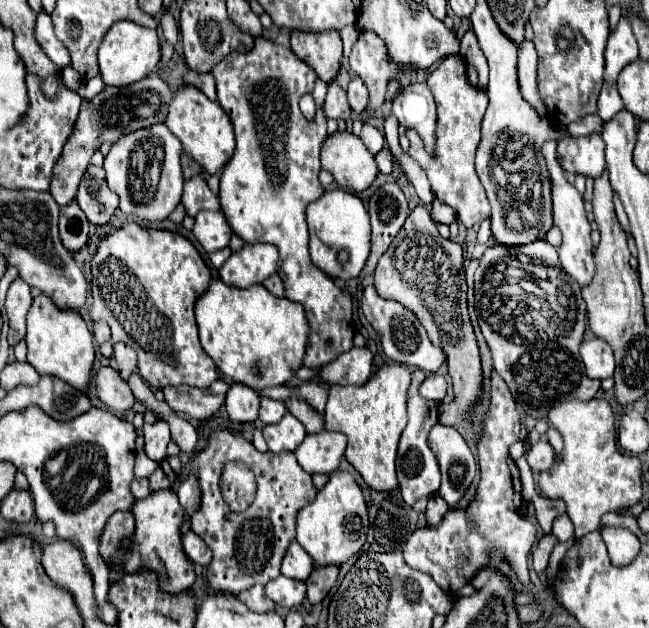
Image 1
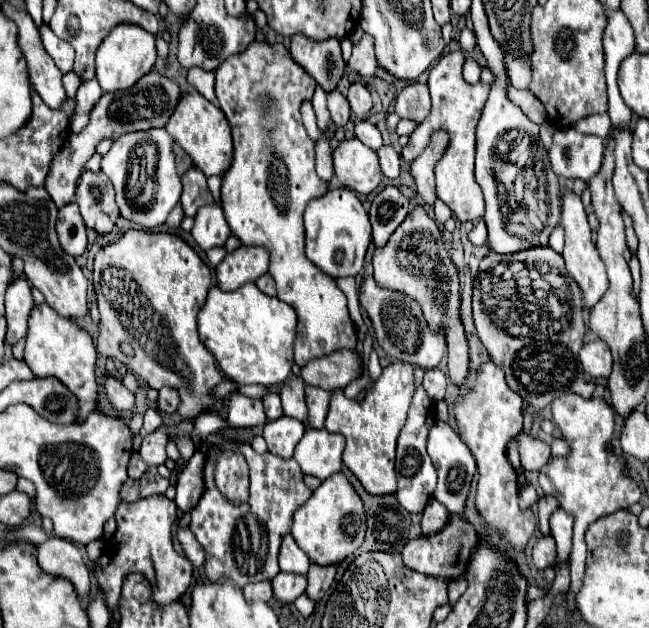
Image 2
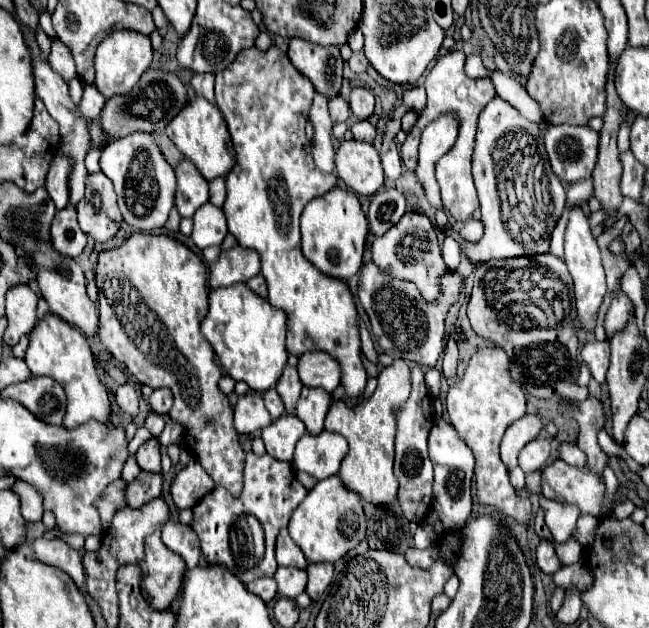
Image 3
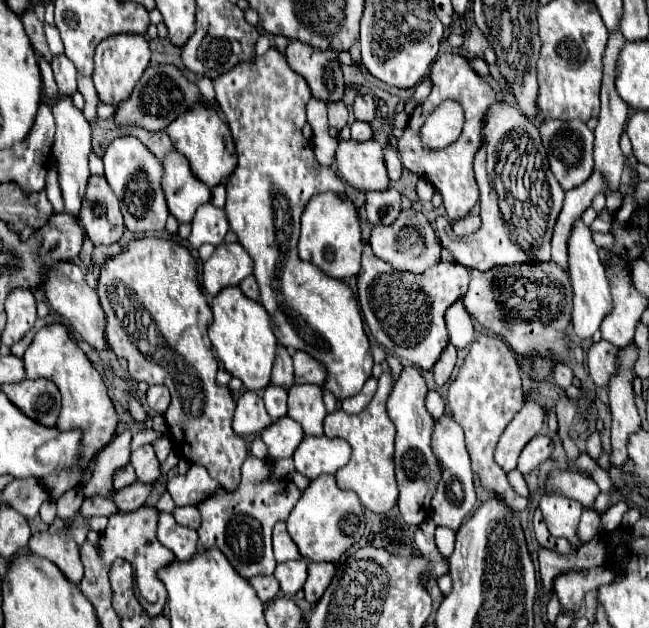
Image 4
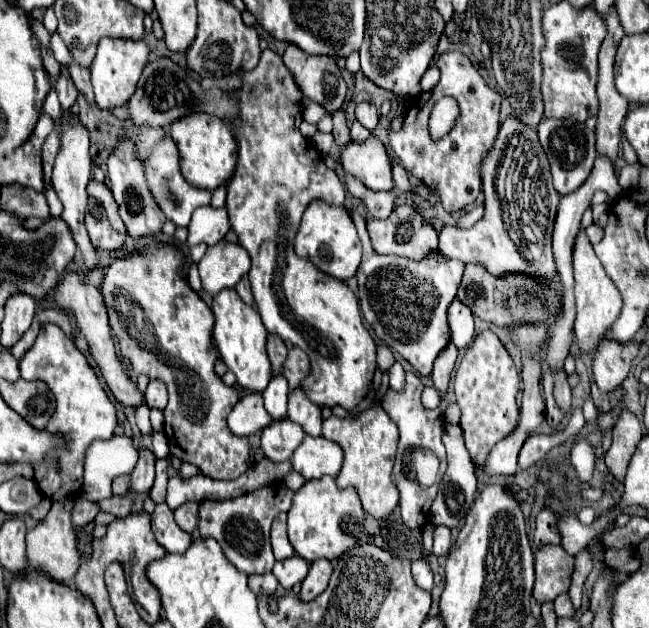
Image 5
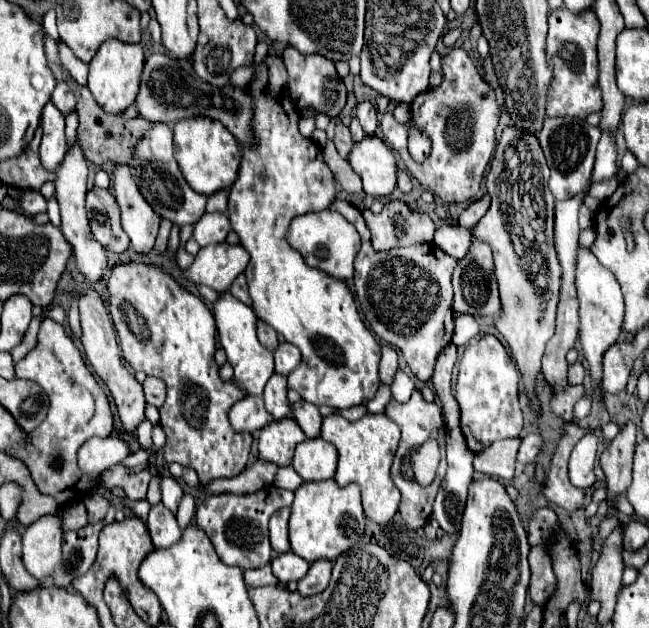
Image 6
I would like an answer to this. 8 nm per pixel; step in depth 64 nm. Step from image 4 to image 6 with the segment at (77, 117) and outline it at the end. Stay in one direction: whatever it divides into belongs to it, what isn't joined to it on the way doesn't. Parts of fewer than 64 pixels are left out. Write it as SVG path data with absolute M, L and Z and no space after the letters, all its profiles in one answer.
M74 144L68 150L62 166L56 170L56 200L60 204L60 214L62 214L60 230L62 230L64 238L68 240L68 244L72 246L76 270L90 284L98 284L104 278L108 258L106 258L106 250L94 240L94 236L90 232L88 214L86 214L86 208L84 208L84 202L86 202L86 178L88 178L88 162L84 160L84 152L80 152L78 144Z

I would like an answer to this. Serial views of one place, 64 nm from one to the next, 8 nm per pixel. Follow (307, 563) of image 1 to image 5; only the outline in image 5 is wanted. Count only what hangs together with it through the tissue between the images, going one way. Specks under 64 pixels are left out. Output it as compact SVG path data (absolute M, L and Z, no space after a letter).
M278 514L272 522L272 550L276 560L284 560L294 554L294 548L290 546L288 534L286 534L286 514Z

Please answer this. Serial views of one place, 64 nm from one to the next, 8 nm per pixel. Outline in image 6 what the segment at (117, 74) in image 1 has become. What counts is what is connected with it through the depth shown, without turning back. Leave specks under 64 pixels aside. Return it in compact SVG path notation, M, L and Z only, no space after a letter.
M106 40L96 56L90 60L90 74L88 74L88 90L92 92L94 100L102 106L108 114L122 114L130 104L134 104L140 76L144 66L144 50L140 44L120 44L120 40Z

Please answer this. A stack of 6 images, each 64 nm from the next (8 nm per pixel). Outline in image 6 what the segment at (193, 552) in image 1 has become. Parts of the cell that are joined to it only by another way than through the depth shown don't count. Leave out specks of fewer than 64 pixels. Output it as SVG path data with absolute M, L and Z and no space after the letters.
M160 502L150 508L148 520L146 520L152 544L158 548L168 548L168 544L176 542L180 538L180 526L174 518L174 514Z

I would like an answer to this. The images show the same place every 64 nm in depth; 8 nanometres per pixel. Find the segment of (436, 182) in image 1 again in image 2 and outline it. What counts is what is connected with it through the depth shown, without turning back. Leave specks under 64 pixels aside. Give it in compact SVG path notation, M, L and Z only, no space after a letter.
M452 50L452 52L446 52L438 60L438 64L430 70L430 74L428 74L428 88L430 88L430 98L432 98L430 114L410 134L408 146L402 148L404 161L412 162L426 148L432 130L438 130L438 128L448 130L452 142L450 142L448 150L444 152L444 156L440 158L440 162L436 164L436 194L460 222L476 220L476 218L482 218L482 214L484 214L484 202L482 202L484 198L482 198L480 186L474 180L474 140L476 140L474 132L476 132L480 112L482 112L482 108L488 100L488 92L490 92L490 84L484 84L484 82L468 84L462 78L464 60L466 60L464 50Z

